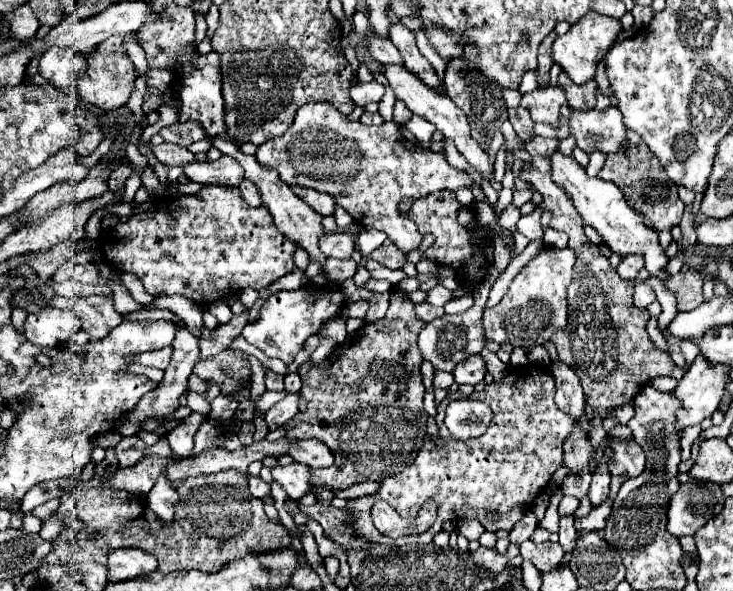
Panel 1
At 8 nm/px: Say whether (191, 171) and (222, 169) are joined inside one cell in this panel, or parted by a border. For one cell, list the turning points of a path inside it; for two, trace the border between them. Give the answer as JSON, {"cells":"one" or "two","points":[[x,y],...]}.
{"cells":"one","points":[[207,172]]}

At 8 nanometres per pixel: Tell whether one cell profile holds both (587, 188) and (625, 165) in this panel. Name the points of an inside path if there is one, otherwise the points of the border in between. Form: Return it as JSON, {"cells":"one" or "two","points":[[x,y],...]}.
{"cells":"two","points":[[598,176],[600,179],[614,182],[622,190],[628,205],[634,211],[643,215],[645,224],[657,232]]}

